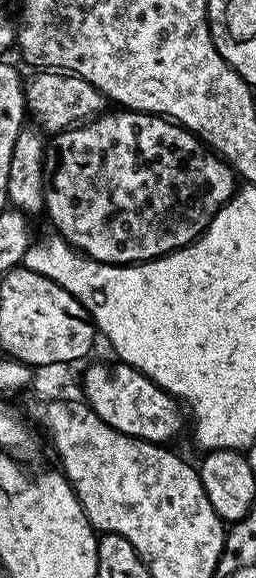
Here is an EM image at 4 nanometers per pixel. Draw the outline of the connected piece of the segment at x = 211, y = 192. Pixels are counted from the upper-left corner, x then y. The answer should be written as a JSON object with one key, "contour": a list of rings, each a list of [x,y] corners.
{"contour":[[[124,108],[114,109],[112,112],[98,114],[96,118],[84,124],[70,126],[68,130],[52,135],[45,148],[45,209],[49,214],[58,235],[69,245],[87,258],[97,262],[106,262],[112,266],[131,266],[138,262],[149,262],[153,258],[162,258],[173,250],[190,246],[200,234],[208,228],[211,220],[228,204],[235,193],[235,175],[233,169],[222,158],[218,158],[200,138],[196,138],[190,130],[177,125],[176,122],[159,114],[143,114],[135,110]]]}

